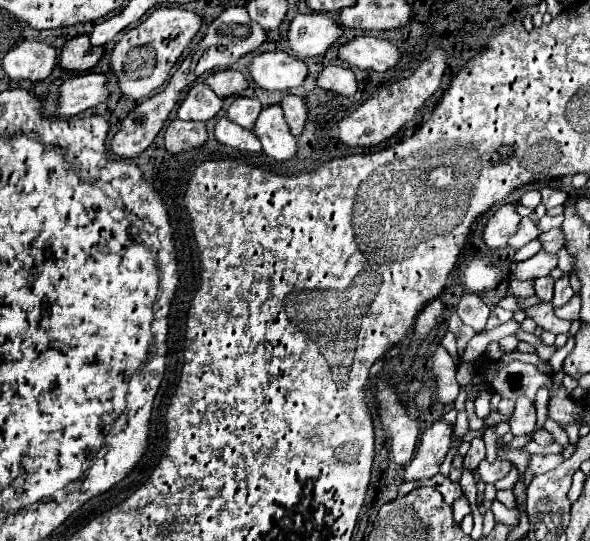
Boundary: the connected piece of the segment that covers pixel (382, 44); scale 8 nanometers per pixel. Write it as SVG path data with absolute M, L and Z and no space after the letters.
M357 36L337 46L337 56L357 68L383 72L399 62L399 50L389 42L375 36Z

